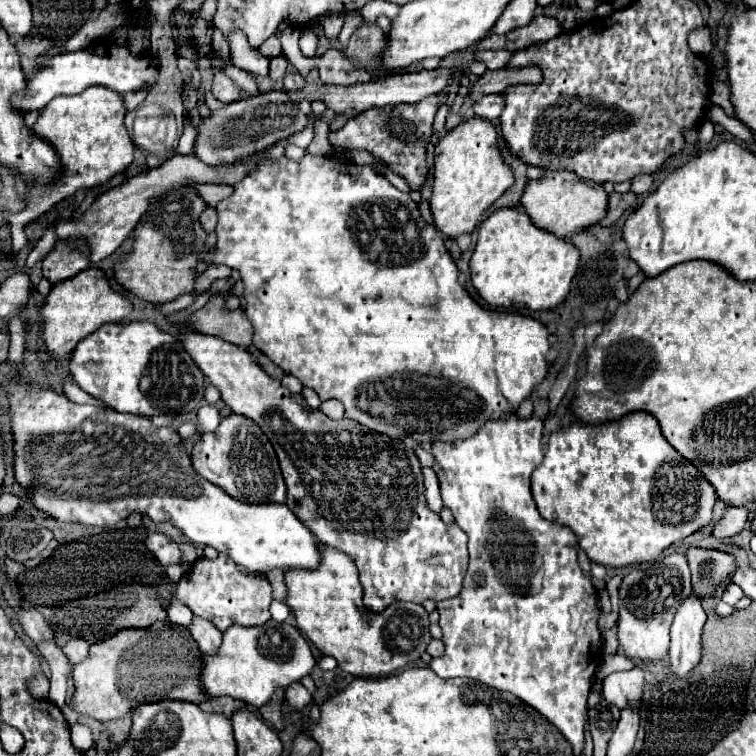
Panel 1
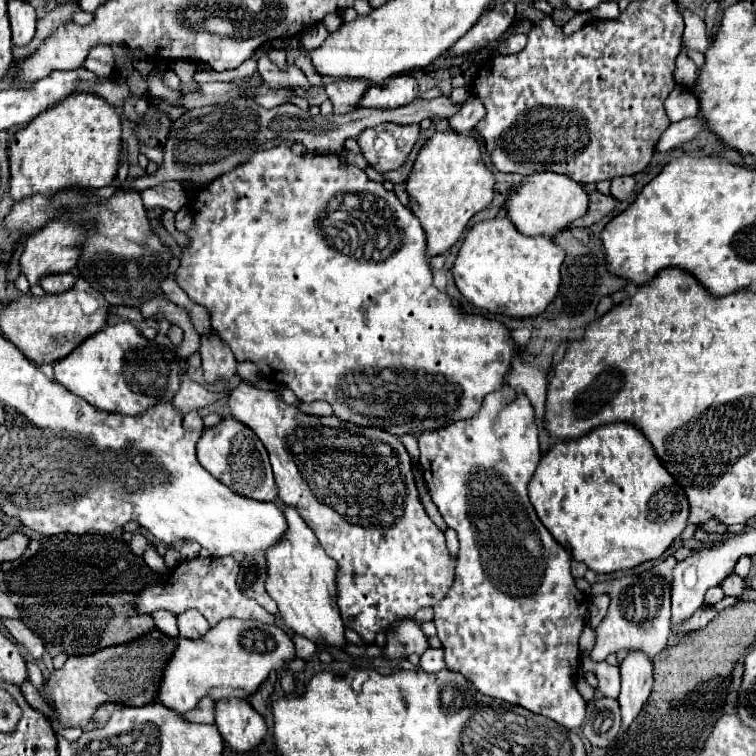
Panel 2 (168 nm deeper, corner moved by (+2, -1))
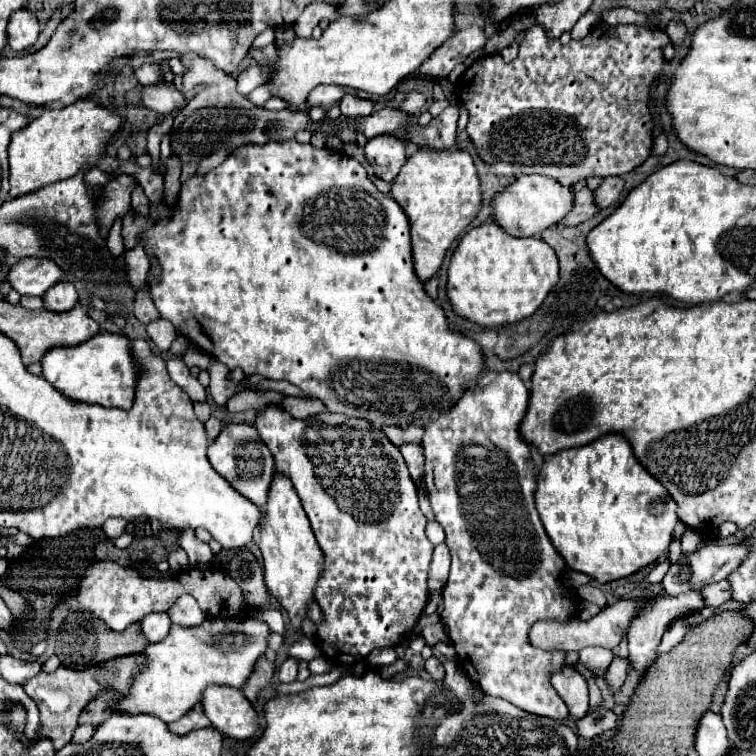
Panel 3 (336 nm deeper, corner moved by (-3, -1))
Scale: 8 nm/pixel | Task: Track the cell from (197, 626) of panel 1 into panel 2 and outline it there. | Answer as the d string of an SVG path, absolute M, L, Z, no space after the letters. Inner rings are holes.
M190 609L190 611L184 611L178 615L178 629L180 629L180 637L196 639L196 637L204 637L204 633L210 629L210 625L202 617L200 611Z

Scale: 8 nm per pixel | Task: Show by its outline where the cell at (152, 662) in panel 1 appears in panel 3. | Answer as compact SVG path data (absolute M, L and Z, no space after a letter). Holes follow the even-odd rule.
M127 655L117 657L107 663L89 667L85 671L73 671L73 669L57 669L53 673L39 673L33 679L23 683L25 693L37 703L39 707L39 719L41 729L37 737L51 737L55 751L59 751L63 745L67 745L73 737L73 731L77 727L79 713L85 709L85 705L99 693L99 689L117 689L119 693L127 693L131 685L131 677L141 669L143 655Z

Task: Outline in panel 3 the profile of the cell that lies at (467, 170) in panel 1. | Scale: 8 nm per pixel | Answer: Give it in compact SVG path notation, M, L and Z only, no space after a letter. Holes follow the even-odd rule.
M419 149L401 167L389 195L401 205L403 213L409 217L413 267L417 277L425 283L439 271L447 249L481 209L481 183L473 159L467 151L459 149Z

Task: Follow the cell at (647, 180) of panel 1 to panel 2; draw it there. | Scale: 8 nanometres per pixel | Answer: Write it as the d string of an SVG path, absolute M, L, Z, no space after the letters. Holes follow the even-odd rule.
M616 177L612 179L612 189L610 189L610 195L618 201L624 201L636 187L636 181L634 177Z

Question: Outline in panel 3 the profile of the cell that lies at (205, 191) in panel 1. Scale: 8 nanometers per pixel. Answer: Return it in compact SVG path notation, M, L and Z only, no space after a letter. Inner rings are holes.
M93 167L85 173L85 181L89 181L89 185L105 185L105 183L109 183L109 179L111 177L105 171L97 169L97 167Z

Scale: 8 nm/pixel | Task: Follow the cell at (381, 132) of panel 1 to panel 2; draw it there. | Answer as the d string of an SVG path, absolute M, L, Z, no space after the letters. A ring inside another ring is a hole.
M390 123L386 127L386 131L378 129L364 129L364 133L360 133L360 137L356 139L366 161L378 171L392 171L392 169L400 169L416 139L418 139L418 125L396 125ZM368 143L376 143L376 147L368 147ZM376 155L376 157L374 157Z

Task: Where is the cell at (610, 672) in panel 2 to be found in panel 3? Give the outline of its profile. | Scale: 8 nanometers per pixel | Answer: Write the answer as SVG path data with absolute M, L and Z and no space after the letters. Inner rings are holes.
M585 647L579 651L581 657L579 661L587 667L587 669L595 669L599 671L599 677L605 677L607 667L613 661L613 653L609 649L601 649L601 647Z

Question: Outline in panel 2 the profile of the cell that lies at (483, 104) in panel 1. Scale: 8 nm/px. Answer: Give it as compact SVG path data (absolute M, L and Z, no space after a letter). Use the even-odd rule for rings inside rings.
M470 97L464 103L464 107L454 117L450 117L450 127L458 133L470 133L470 131L474 131L476 123L484 117L484 113L486 113L486 109L484 109L482 101L478 97Z

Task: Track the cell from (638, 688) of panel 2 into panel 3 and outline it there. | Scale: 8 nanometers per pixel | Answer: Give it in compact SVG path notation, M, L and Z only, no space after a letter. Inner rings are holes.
M697 591L695 593L681 593L677 597L673 597L669 593L659 593L657 597L647 599L645 605L641 607L641 613L637 615L637 621L633 621L633 625L629 625L629 633L627 633L631 665L639 671L645 671L653 663L653 659L657 657L655 649L661 643L661 637L667 631L667 627L671 625L671 621L675 621L677 617L683 617L687 613L695 613L701 607L703 607L703 601L701 601L701 595Z

